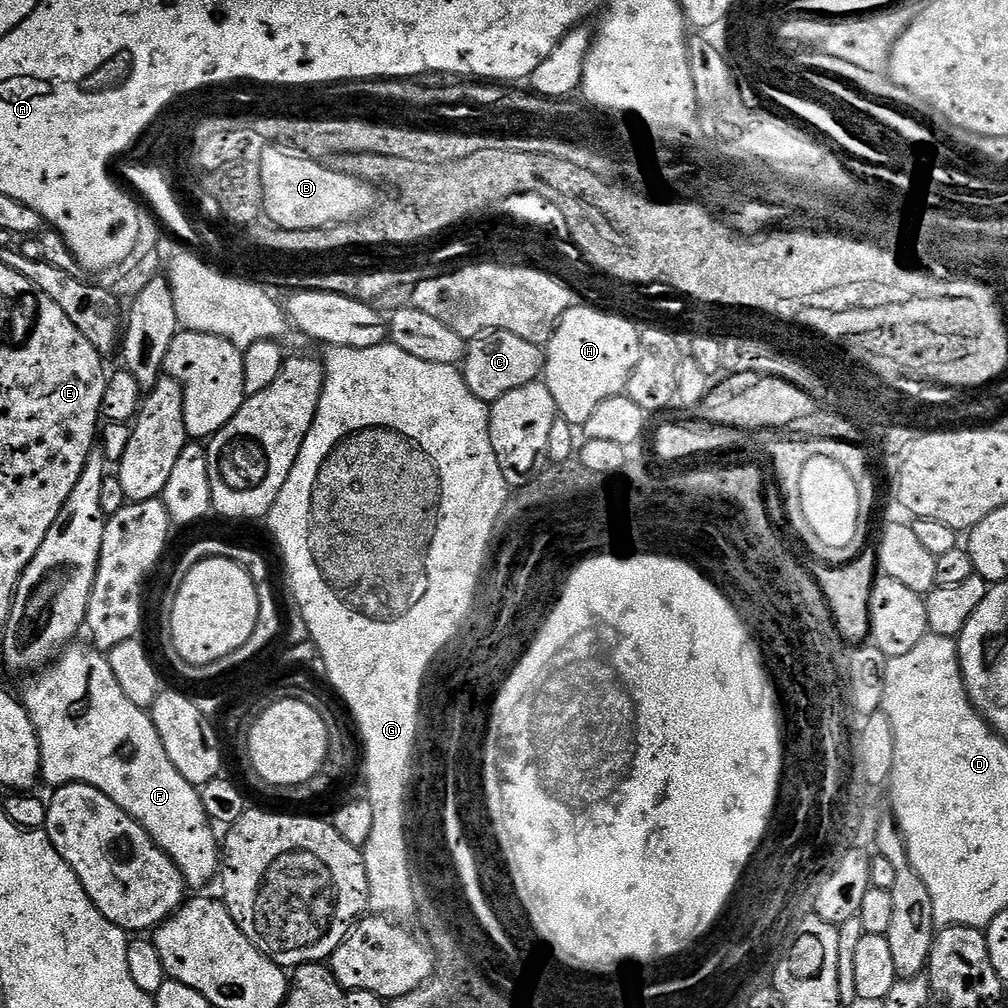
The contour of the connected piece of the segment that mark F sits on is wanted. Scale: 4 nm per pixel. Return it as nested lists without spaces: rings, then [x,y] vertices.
[[[91,646],[76,647],[65,648],[51,664],[37,671],[29,679],[33,680],[22,695],[23,706],[38,734],[43,783],[59,786],[65,782],[79,782],[102,790],[106,798],[126,810],[130,818],[138,821],[151,834],[152,841],[176,863],[189,889],[207,889],[204,887],[215,876],[217,879],[222,864],[222,848],[218,836],[212,833],[213,825],[202,806],[199,787],[186,782],[186,778],[174,770],[174,762],[166,758],[166,746],[162,746],[162,738],[158,738],[151,715],[126,698],[122,686],[118,686],[118,678],[114,678],[114,670],[110,670],[107,655]]]

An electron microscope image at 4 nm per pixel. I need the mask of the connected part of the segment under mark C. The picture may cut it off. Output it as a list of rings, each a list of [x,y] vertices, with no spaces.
[[[489,331],[467,341],[462,361],[464,381],[466,386],[470,386],[470,394],[474,394],[474,398],[490,406],[502,398],[502,394],[510,394],[510,390],[518,390],[518,386],[541,379],[544,354],[545,349],[541,345],[526,342],[526,338],[518,338],[518,334]]]

